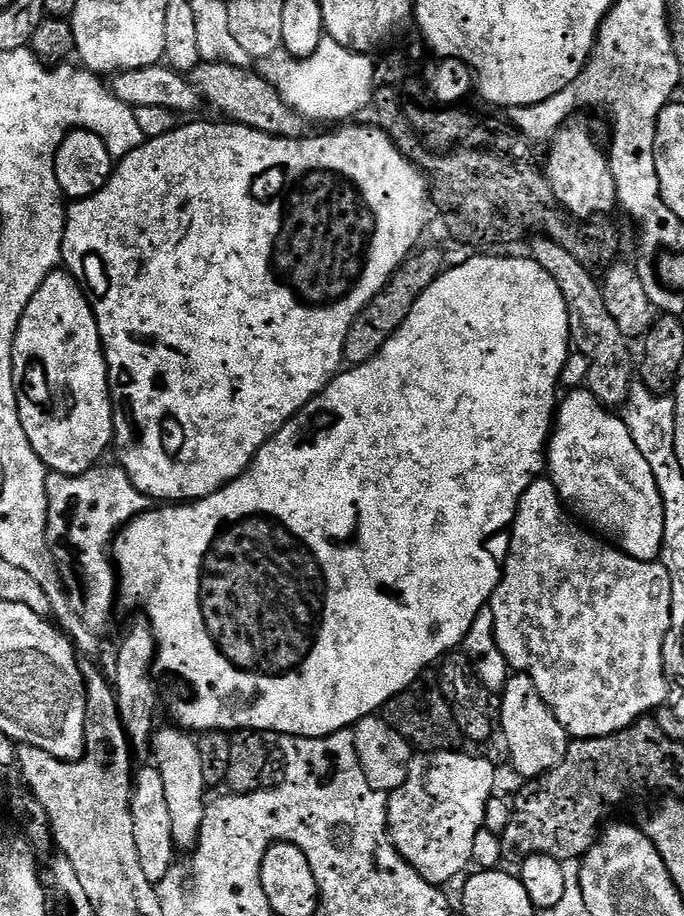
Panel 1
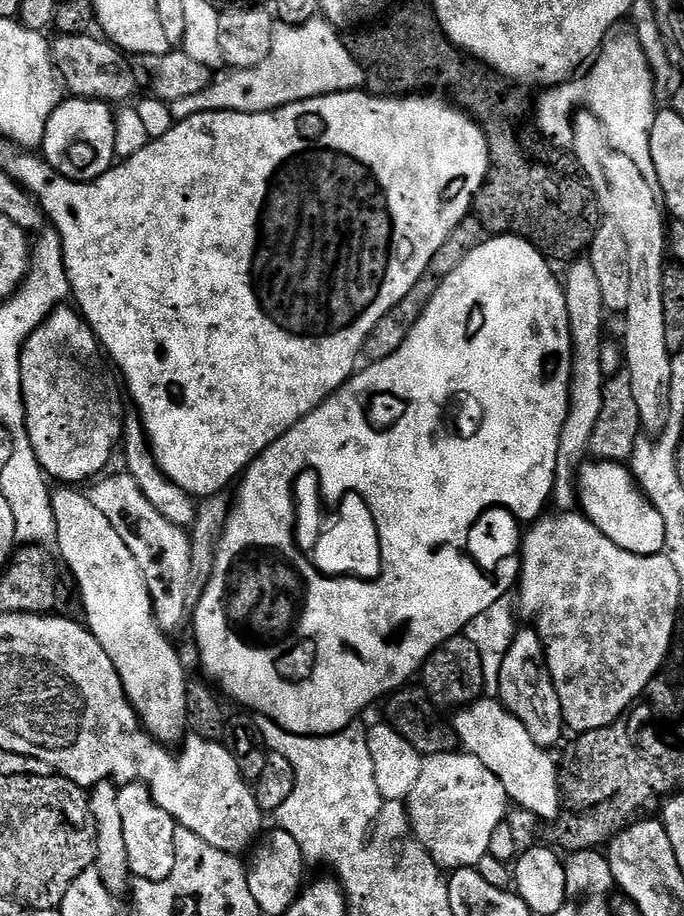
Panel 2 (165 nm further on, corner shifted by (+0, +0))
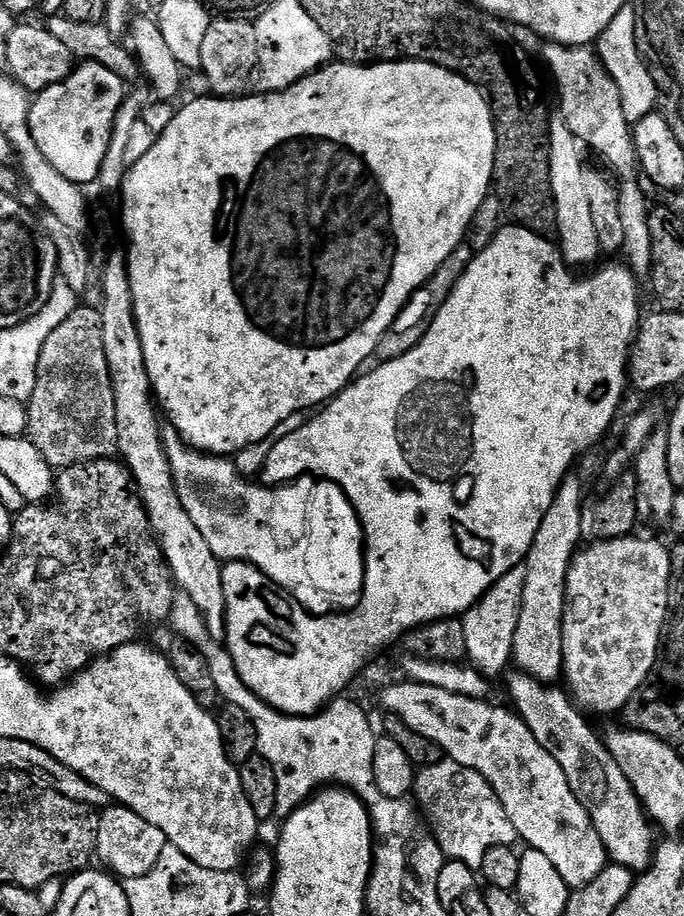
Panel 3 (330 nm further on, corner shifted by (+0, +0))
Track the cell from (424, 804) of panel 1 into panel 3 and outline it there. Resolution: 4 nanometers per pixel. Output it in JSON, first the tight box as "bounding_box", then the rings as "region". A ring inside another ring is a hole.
{"bounding_box":[414,758,517,870],"region":[[[445,758],[434,766],[420,768],[416,773],[414,800],[449,861],[457,860],[468,868],[479,870],[482,858],[486,858],[486,850],[517,843],[514,826],[495,790],[482,774],[458,762]]]}

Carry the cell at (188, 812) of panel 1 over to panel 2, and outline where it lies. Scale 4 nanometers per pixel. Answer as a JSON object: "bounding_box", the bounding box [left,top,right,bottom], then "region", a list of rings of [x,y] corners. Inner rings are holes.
{"bounding_box":[51,486,189,746],"region":[[[60,486],[51,493],[54,522],[56,523],[55,547],[60,548],[60,556],[66,567],[72,571],[76,584],[80,587],[80,600],[84,603],[84,612],[88,615],[86,627],[92,637],[106,650],[106,658],[114,662],[114,670],[118,670],[118,678],[124,687],[126,698],[132,704],[140,723],[149,734],[165,746],[183,741],[188,728],[186,714],[186,690],[188,689],[189,673],[184,673],[184,664],[176,653],[174,645],[168,641],[169,633],[160,628],[152,612],[150,592],[142,570],[130,554],[129,547],[122,542],[110,521],[90,502],[83,491],[72,486]]]}

